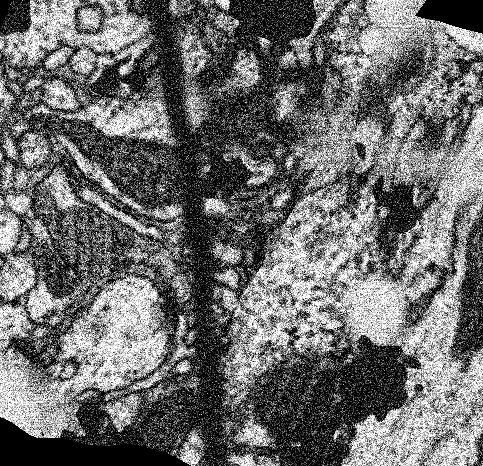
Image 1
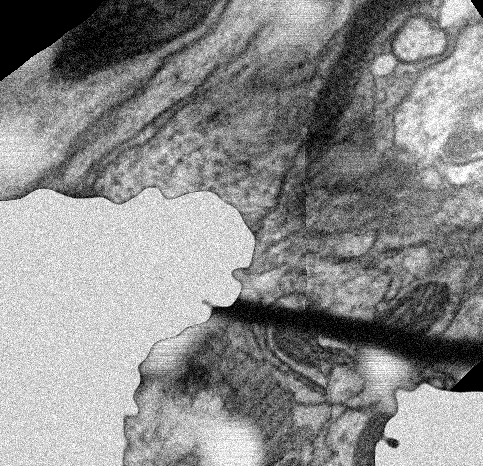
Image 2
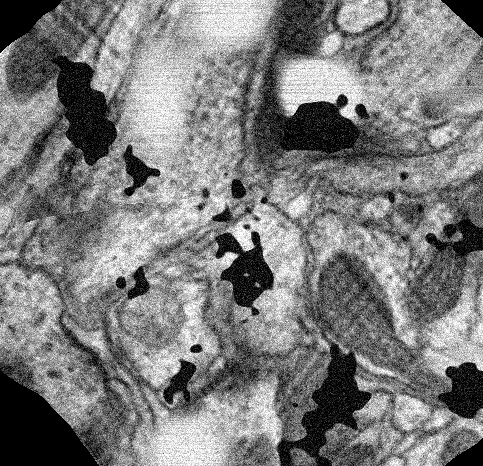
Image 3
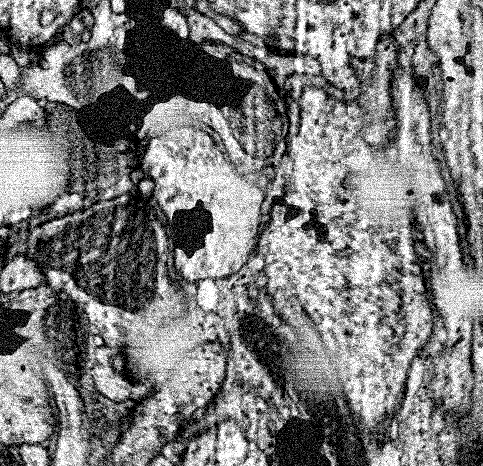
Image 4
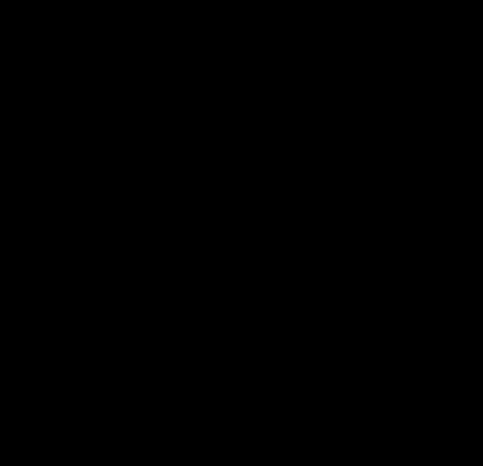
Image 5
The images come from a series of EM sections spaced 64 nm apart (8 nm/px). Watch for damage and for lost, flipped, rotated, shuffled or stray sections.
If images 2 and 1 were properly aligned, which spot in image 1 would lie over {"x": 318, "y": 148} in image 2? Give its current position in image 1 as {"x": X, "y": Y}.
{"x": 318, "y": 122}

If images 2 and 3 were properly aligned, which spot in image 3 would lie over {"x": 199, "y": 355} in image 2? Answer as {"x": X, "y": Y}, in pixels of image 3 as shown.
{"x": 242, "y": 363}

